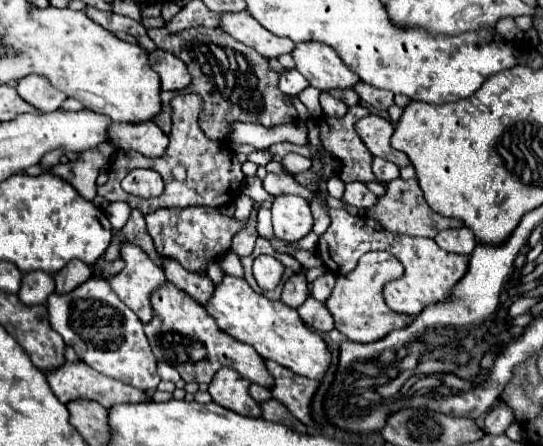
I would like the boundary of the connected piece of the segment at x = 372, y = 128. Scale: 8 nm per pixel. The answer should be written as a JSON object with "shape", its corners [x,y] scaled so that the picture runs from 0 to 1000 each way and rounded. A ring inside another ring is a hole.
{"shape":[[[678,258],[678,262],[667,262],[656,276],[656,294],[659,294],[663,312],[678,325],[678,334],[681,334],[685,348],[703,352],[711,361],[722,361],[733,374],[755,370],[751,352],[744,343],[722,334],[722,325],[718,325],[718,307],[726,298],[726,285],[722,285],[718,271],[703,267],[696,258]]]}

